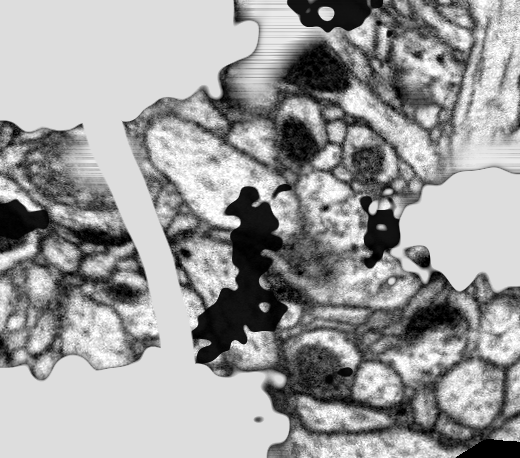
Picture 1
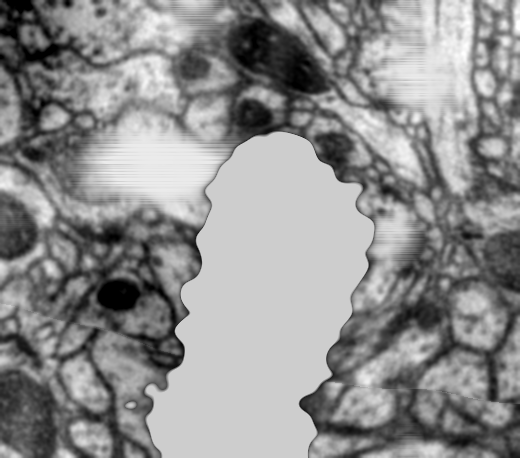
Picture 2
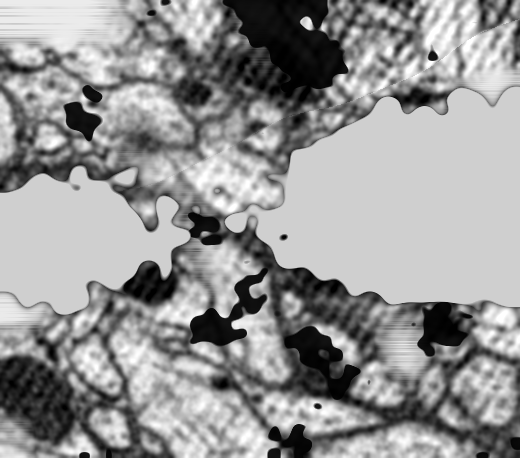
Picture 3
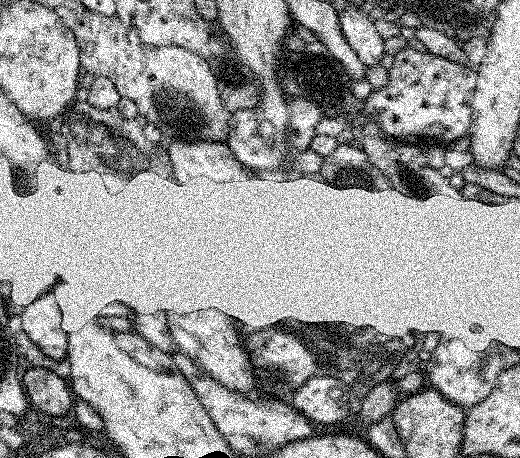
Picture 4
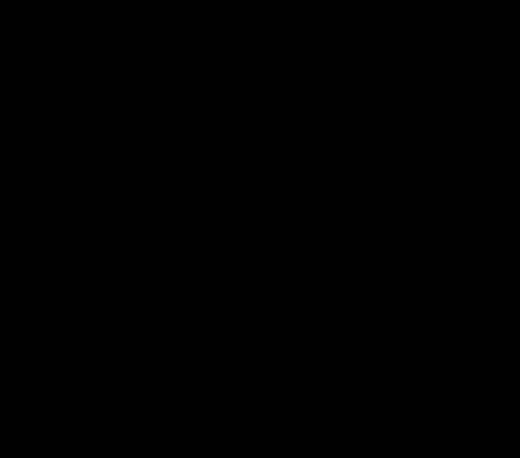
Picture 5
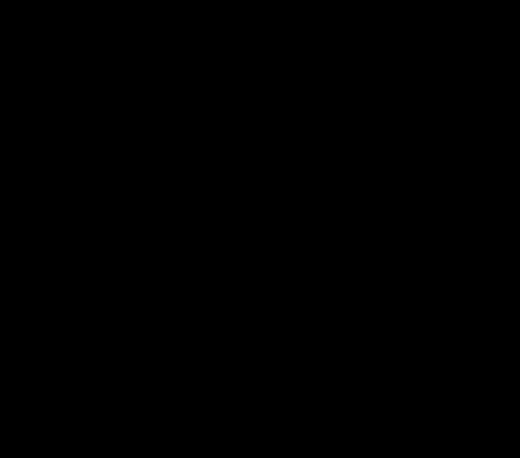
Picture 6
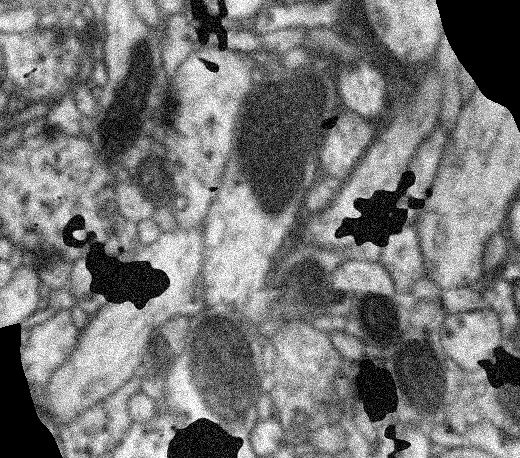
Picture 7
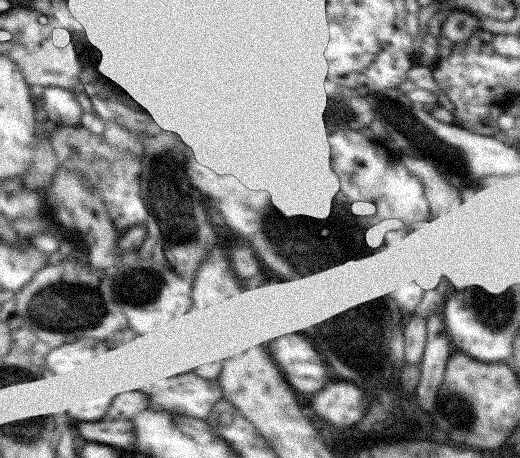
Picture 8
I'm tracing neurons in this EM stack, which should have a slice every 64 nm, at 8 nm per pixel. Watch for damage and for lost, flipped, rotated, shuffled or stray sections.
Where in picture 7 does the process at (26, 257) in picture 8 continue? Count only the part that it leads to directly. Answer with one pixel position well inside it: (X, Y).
(415, 450)

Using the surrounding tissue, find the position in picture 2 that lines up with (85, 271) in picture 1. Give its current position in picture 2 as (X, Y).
(89, 277)

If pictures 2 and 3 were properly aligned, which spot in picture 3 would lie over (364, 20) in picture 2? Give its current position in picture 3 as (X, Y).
(357, 19)

